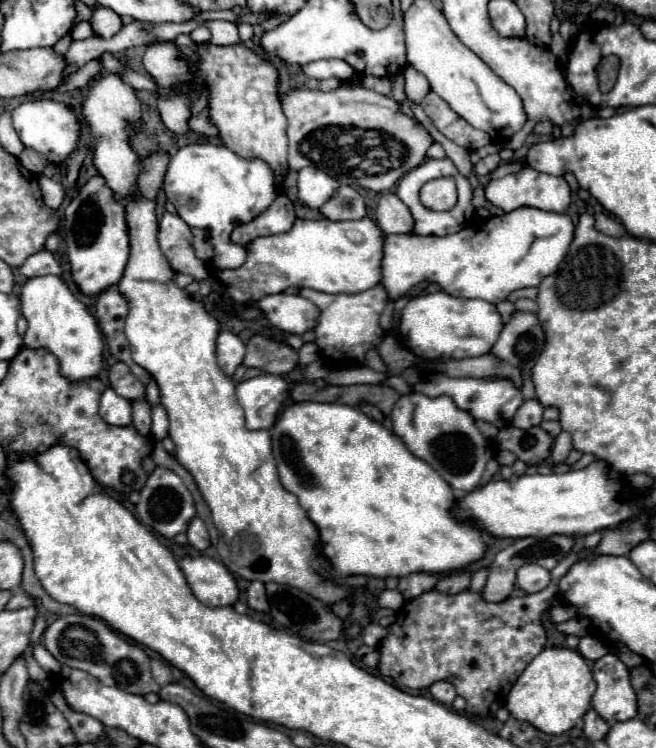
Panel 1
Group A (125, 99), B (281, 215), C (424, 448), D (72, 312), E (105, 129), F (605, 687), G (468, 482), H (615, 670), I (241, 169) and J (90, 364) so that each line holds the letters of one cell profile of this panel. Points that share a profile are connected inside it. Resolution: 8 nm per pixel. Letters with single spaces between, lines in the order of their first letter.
A E
B
C G
D J
F H
I

